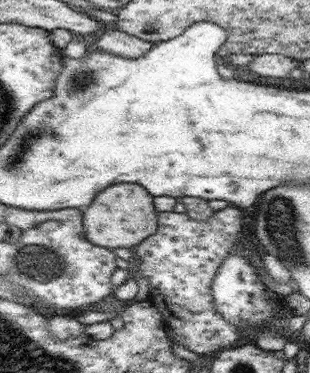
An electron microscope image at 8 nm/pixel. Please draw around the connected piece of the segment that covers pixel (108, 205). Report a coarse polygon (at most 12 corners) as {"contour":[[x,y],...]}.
{"contour":[[120,183],[82,210],[86,237],[115,251],[156,231],[144,187]]}

